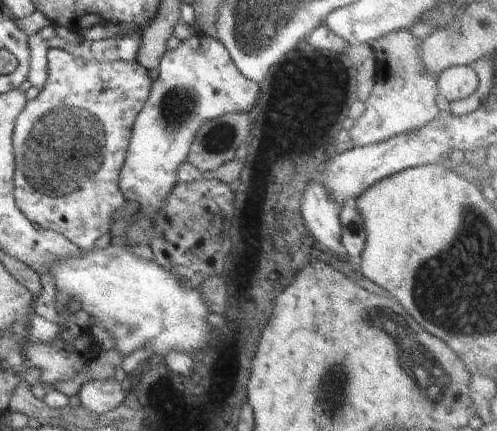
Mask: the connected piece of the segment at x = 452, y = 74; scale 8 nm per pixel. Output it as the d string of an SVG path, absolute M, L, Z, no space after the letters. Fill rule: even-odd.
M452 65L437 76L439 93L452 102L467 99L479 85L479 78L472 65Z

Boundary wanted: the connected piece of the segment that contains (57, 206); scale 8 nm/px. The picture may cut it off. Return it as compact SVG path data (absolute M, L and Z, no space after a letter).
M51 48L47 59L48 80L38 96L26 103L14 125L15 203L18 210L39 229L59 232L70 242L90 251L96 240L108 232L112 214L127 201L118 188L119 174L136 115L144 108L153 80L149 70L136 61L87 61L59 48Z

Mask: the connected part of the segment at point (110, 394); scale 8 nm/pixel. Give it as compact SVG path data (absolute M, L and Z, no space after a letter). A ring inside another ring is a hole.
M115 378L108 381L88 380L77 394L80 407L96 415L113 411L126 402L126 395Z

